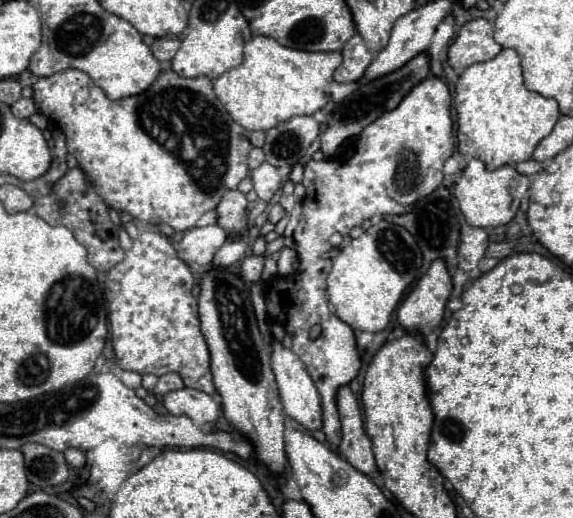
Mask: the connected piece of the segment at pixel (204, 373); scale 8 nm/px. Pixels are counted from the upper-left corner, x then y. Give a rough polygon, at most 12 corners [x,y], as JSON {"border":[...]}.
{"border":[[143,231],[105,279],[115,361],[215,395],[195,275]]}

